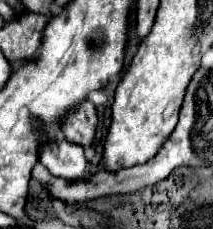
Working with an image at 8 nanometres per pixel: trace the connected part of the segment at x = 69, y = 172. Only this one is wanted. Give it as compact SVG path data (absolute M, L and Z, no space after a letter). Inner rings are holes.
M63 138L53 142L53 144L47 144L43 148L43 152L39 154L39 162L45 164L45 168L53 176L63 178L67 182L77 182L77 180L89 178L83 148L69 144Z

